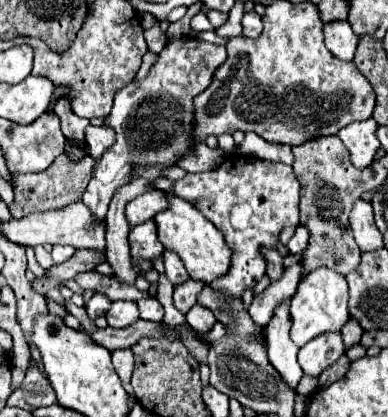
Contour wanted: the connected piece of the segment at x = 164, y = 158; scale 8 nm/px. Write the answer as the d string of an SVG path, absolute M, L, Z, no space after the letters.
M194 36L170 40L158 54L148 76L134 80L116 92L110 116L104 126L116 132L116 142L96 158L90 184L82 196L82 202L92 210L94 216L106 218L112 192L132 176L132 164L164 164L172 166L184 152L194 146L192 140L192 116L194 98L204 92L212 82L212 76L226 60L226 48L216 46Z

